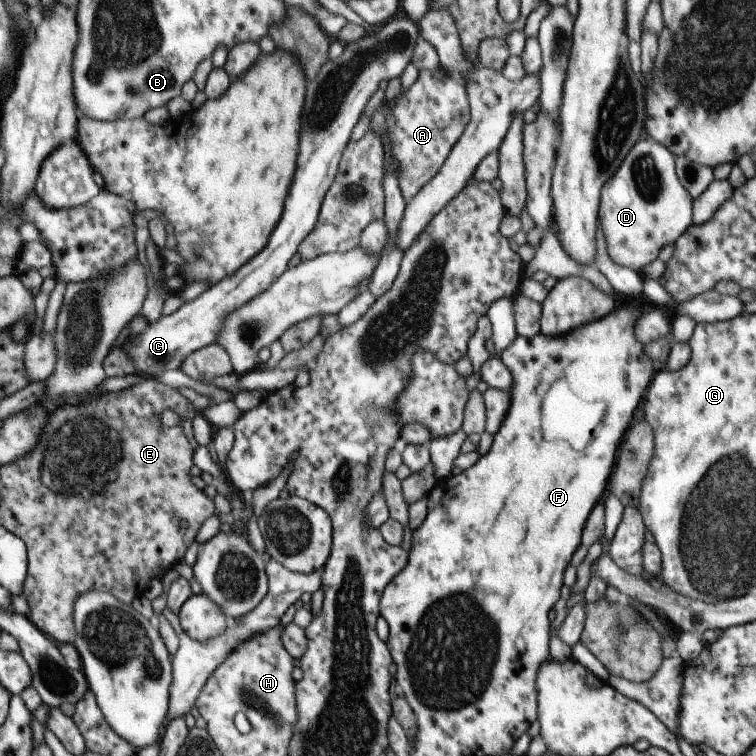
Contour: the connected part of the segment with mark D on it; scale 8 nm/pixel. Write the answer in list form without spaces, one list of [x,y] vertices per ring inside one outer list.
[[[642,135],[628,150],[600,191],[598,219],[606,242],[606,253],[613,262],[637,273],[641,267],[655,260],[660,248],[673,244],[692,224],[692,198],[677,180],[674,156],[649,136]]]

